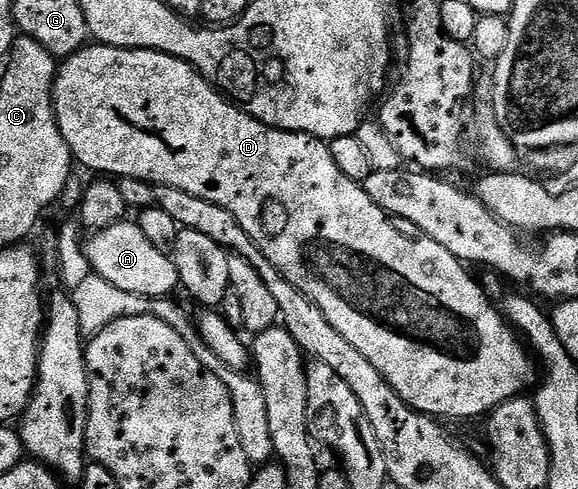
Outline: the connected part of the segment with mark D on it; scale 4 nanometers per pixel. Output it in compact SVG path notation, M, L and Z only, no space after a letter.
M85 45L77 54L71 54L59 63L56 83L52 89L52 107L56 113L58 128L73 159L79 165L81 162L86 169L97 170L100 173L97 175L100 176L137 178L160 186L182 188L184 192L202 196L202 200L210 200L226 208L226 212L230 212L238 220L238 224L246 228L252 242L266 256L266 260L270 260L270 264L274 264L274 268L278 268L278 272L282 272L286 280L306 292L306 296L310 296L310 300L314 300L318 308L322 308L322 316L326 316L326 320L330 320L330 324L334 324L334 328L338 328L338 332L342 332L342 336L346 336L346 340L350 340L350 344L354 344L354 348L358 348L358 352L362 352L362 356L366 356L366 360L370 360L370 364L374 364L374 368L382 372L396 395L419 414L431 414L437 420L476 418L479 414L487 416L498 404L517 397L523 391L520 389L527 384L528 377L532 374L533 359L530 357L529 347L522 341L521 335L509 325L503 313L497 307L496 310L492 307L483 288L468 275L469 267L450 256L450 252L446 252L442 244L434 244L434 240L414 228L414 224L401 222L378 208L378 204L374 204L370 196L366 196L361 183L338 172L338 164L334 164L334 156L330 156L327 141L312 138L308 134L294 134L290 130L277 130L275 126L260 122L247 109L229 101L191 64L157 50L123 50L117 46Z

